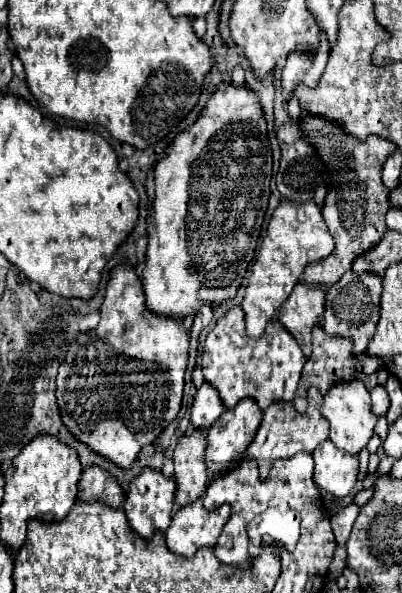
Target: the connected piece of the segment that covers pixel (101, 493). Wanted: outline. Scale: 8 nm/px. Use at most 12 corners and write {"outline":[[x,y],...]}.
{"outline":[[82,469],[80,501],[100,499],[122,507],[124,491],[110,471]]}

